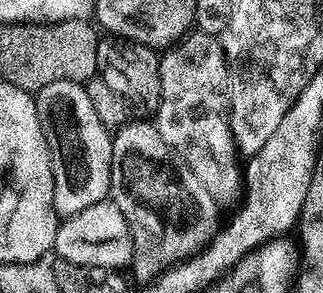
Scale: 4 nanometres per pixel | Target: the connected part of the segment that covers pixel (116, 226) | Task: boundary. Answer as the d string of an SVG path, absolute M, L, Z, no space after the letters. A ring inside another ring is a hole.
M114 200L98 202L68 217L60 225L55 237L54 253L60 254L67 262L77 262L76 265L81 268L96 266L122 271L135 258L135 238L131 235L131 230L133 231L133 226L128 215L127 218L123 215L122 208Z

